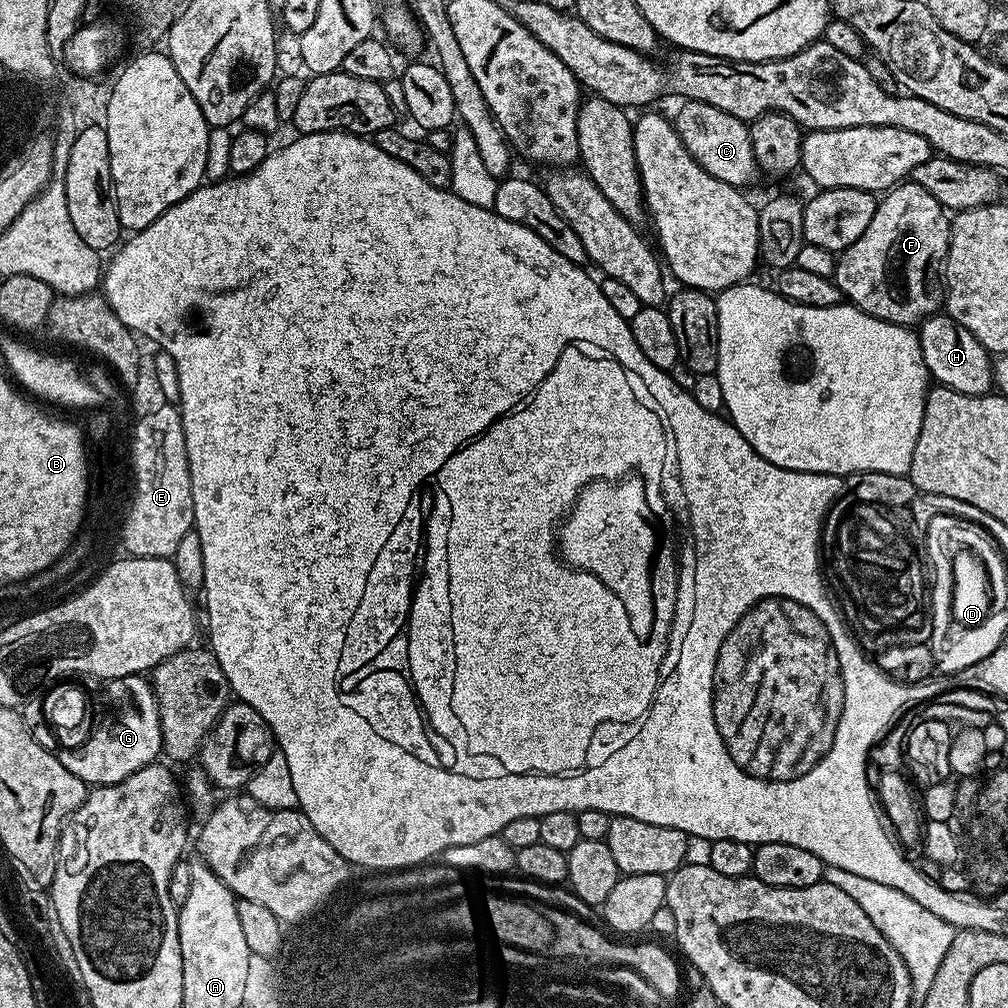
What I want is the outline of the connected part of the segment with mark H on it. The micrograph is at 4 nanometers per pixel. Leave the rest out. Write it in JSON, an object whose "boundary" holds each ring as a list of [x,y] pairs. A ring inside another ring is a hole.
{"boundary":[[[933,314],[919,325],[918,335],[929,377],[937,385],[971,396],[986,396],[993,391],[993,357],[984,349],[982,342],[970,334],[970,330],[966,330],[947,314]]]}

